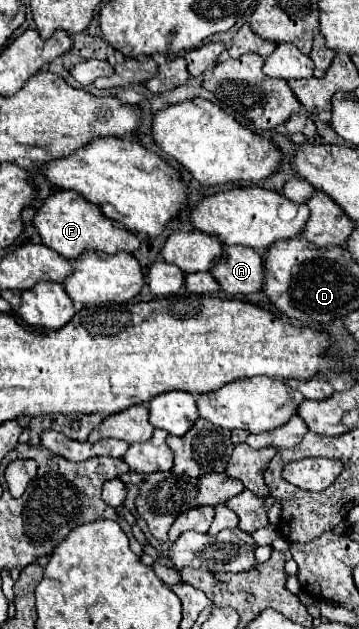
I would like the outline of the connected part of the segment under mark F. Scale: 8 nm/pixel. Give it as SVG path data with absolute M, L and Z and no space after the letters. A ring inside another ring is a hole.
M56 191L52 193L42 209L38 209L34 217L34 227L38 229L42 243L60 253L66 259L76 259L84 251L102 251L102 253L118 253L118 251L130 251L134 253L140 247L140 239L136 233L128 231L126 227L118 227L116 221L104 217L104 213L86 201L76 191Z

